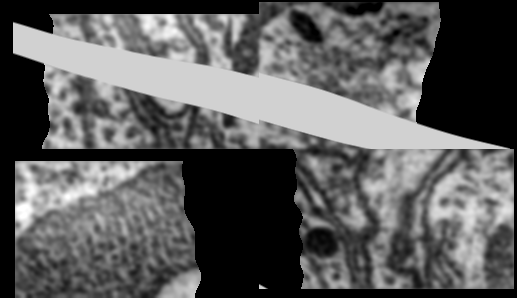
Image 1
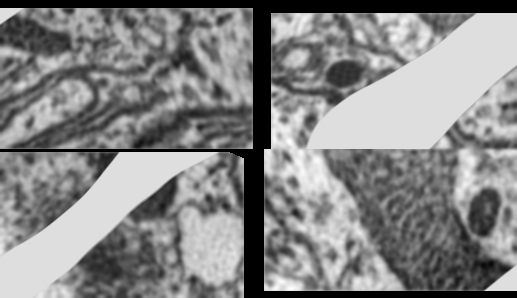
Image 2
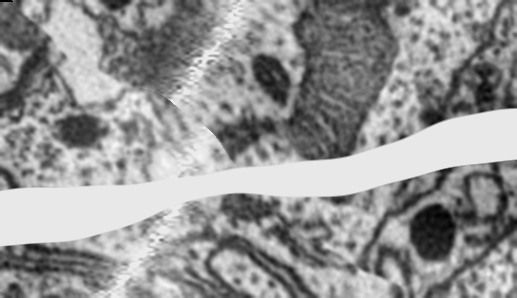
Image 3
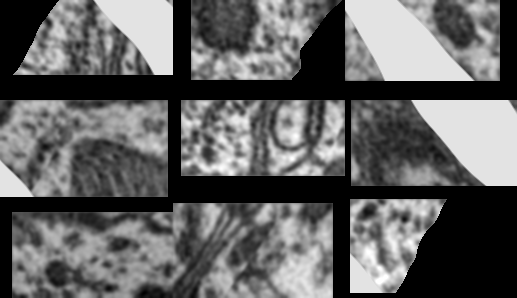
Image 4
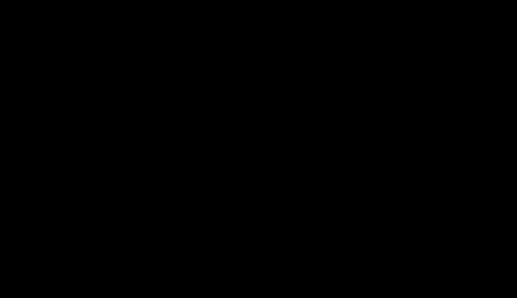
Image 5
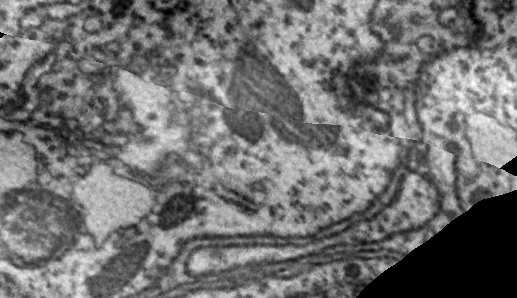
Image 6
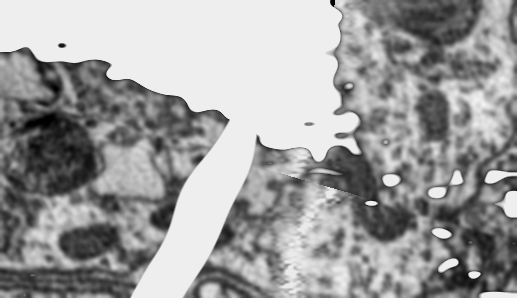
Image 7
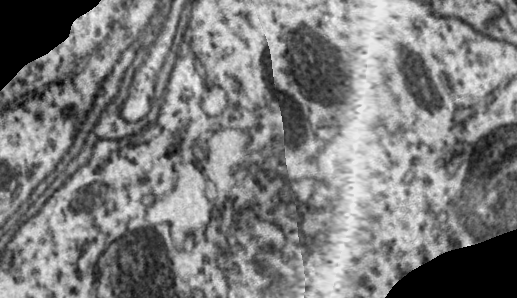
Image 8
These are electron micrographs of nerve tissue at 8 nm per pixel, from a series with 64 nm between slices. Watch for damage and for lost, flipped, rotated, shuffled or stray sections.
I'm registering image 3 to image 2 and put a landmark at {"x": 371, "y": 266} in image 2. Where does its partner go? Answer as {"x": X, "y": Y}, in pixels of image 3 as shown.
{"x": 396, "y": 89}

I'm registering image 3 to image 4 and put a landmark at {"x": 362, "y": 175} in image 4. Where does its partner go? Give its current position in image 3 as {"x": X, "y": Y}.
{"x": 169, "y": 113}

